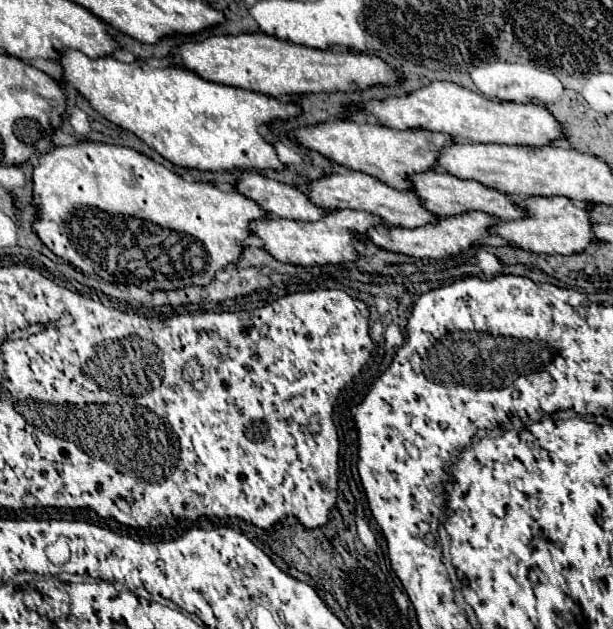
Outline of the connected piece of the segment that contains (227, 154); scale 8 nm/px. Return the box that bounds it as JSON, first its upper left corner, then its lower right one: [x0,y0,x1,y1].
[58,50,300,172]

